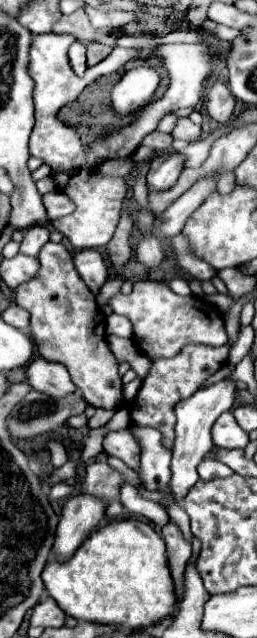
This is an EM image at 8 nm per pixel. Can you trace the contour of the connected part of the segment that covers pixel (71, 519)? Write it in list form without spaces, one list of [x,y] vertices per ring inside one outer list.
[[[71,496],[63,506],[49,560],[67,562],[87,540],[87,536],[101,524],[103,516],[103,500],[95,500],[95,496]]]

